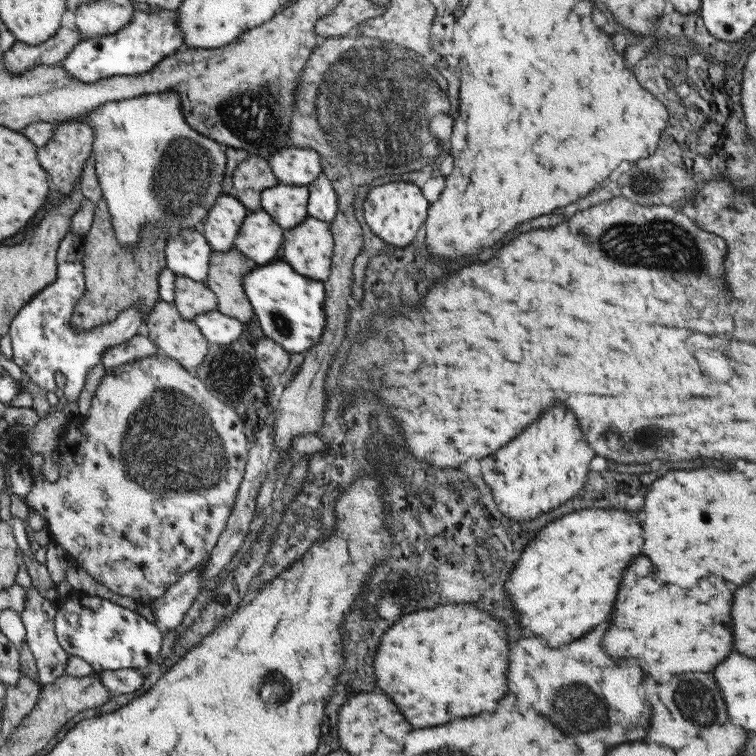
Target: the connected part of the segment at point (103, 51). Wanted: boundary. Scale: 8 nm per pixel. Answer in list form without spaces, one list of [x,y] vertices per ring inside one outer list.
[[[152,5],[152,10],[148,12],[134,10],[132,20],[128,20],[128,24],[116,34],[80,41],[60,65],[68,72],[70,78],[89,85],[108,76],[130,76],[150,72],[158,62],[168,56],[174,56],[183,47],[184,34],[178,24],[177,10]]]

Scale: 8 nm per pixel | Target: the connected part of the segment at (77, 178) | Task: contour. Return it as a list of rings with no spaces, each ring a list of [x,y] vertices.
[[[72,120],[70,123],[61,123],[56,130],[52,140],[38,150],[38,161],[52,176],[52,182],[58,186],[60,194],[72,194],[74,186],[80,184],[84,174],[84,164],[88,156],[93,154],[94,132],[93,128],[86,122]]]

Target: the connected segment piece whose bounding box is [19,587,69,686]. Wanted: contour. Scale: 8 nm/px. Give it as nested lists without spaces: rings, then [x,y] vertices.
[[[34,587],[26,588],[26,602],[24,610],[19,613],[24,629],[26,629],[26,640],[28,648],[31,650],[38,669],[38,680],[40,686],[50,684],[59,676],[64,675],[64,668],[68,662],[69,654],[58,643],[58,637],[54,633],[54,616],[56,616],[57,606],[50,605],[48,599],[42,596]]]

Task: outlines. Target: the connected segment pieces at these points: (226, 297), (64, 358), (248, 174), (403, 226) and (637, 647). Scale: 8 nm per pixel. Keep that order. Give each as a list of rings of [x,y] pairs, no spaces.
[[[230,248],[228,252],[213,250],[205,283],[217,296],[217,310],[220,313],[237,318],[243,323],[254,318],[242,280],[257,265],[257,262],[236,248]]]
[[[71,230],[66,233],[66,236],[61,240],[57,254],[57,278],[51,285],[45,286],[38,294],[28,302],[20,313],[12,320],[9,329],[9,335],[12,339],[13,360],[23,371],[23,374],[30,378],[30,383],[37,384],[41,388],[46,388],[50,392],[56,392],[58,387],[54,381],[56,372],[61,372],[69,382],[68,396],[70,399],[70,410],[68,410],[69,418],[78,416],[78,398],[82,394],[82,388],[86,384],[88,373],[95,366],[102,362],[102,356],[108,348],[112,346],[122,345],[124,342],[129,342],[134,335],[137,334],[138,328],[144,324],[142,313],[138,313],[138,308],[128,308],[124,310],[116,321],[109,324],[96,326],[88,331],[76,331],[70,325],[71,317],[73,316],[74,307],[79,302],[80,297],[86,291],[86,280],[84,276],[84,255],[86,254],[85,238],[74,234]]]
[[[249,155],[248,158],[243,160],[233,172],[233,186],[234,191],[237,191],[238,196],[236,198],[244,203],[244,206],[249,211],[262,210],[262,205],[260,202],[261,194],[264,190],[272,188],[279,183],[279,180],[276,178],[276,175],[272,172],[272,167],[268,160],[258,155]]]
[[[392,181],[376,186],[364,198],[364,218],[367,225],[376,236],[388,245],[406,247],[410,245],[420,226],[427,219],[428,208],[431,202],[426,199],[422,189],[409,181]]]
[[[646,556],[636,558],[636,562],[626,570],[624,582],[618,594],[616,610],[610,618],[612,626],[604,634],[604,650],[612,654],[612,658],[634,656],[640,660],[640,666],[648,676],[654,676],[658,682],[670,680],[672,674],[688,672],[710,672],[714,670],[732,650],[734,650],[734,636],[732,636],[732,588],[730,582],[724,578],[710,576],[706,582],[694,586],[694,590],[684,590],[674,584],[658,584],[654,576],[654,566]]]

